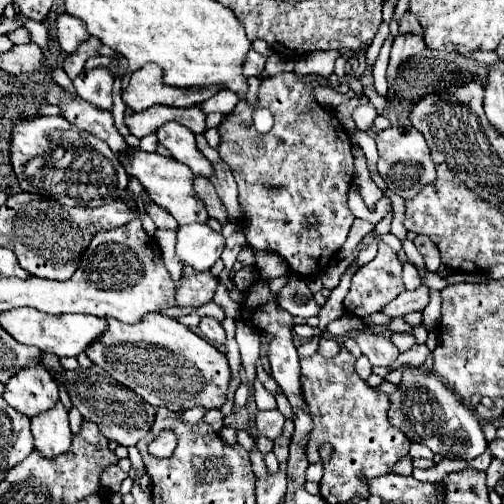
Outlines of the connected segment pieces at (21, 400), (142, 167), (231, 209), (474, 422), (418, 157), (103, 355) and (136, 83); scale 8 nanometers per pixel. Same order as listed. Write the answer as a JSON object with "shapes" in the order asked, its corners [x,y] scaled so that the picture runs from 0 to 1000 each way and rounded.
{"shapes":[[[[60,716],[56,728],[40,732],[12,760],[8,784],[16,804],[67,827],[115,796],[115,760],[99,748],[79,716]]],[[[282,296],[266,300],[266,308],[258,315],[250,315],[250,308],[238,312],[238,319],[250,331],[250,343],[258,351],[270,351],[282,371],[298,383],[298,391],[306,395],[310,407],[325,411],[349,438],[353,446],[377,446],[377,442],[413,442],[413,419],[401,403],[401,395],[393,395],[393,387],[385,383],[385,343],[377,339],[377,331],[313,308],[313,304],[286,304]]],[[[389,268],[389,288],[393,300],[421,323],[425,331],[425,347],[417,351],[417,363],[429,371],[440,403],[448,407],[448,419],[456,427],[456,438],[472,438],[480,431],[476,423],[476,403],[472,403],[472,379],[468,379],[468,359],[460,351],[456,331],[440,319],[440,312],[433,308],[433,300],[425,292],[413,288],[413,280],[405,276],[405,268]]],[[[810,728],[802,736],[802,752],[790,764],[794,780],[778,780],[778,812],[770,815],[774,835],[786,847],[806,855],[806,867],[849,883],[861,899],[881,907],[909,907],[909,911],[940,911],[968,891],[968,875],[960,871],[956,847],[940,819],[921,808],[917,796],[885,768],[861,740],[841,740],[837,728]]],[[[770,252],[754,264],[746,284],[754,304],[750,339],[766,367],[798,395],[821,395],[837,379],[837,371],[849,367],[849,359],[857,363],[865,355],[865,323],[857,319],[845,276],[821,252]]],[[[298,621],[282,641],[254,645],[234,633],[214,633],[218,649],[202,673],[171,692],[171,704],[234,760],[270,776],[306,808],[333,808],[361,819],[381,808],[440,812],[460,752],[452,708],[425,685],[393,669],[341,629]]],[[[302,125],[270,137],[258,149],[258,165],[242,177],[238,192],[250,212],[262,220],[286,220],[302,208],[337,208],[337,212],[381,212],[429,188],[429,181],[345,181],[321,165],[321,141]]]]}

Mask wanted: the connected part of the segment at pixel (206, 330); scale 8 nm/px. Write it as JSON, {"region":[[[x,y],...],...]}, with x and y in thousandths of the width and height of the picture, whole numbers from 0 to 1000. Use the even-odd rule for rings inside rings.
{"region":[[[403,629],[393,649],[397,649],[401,665],[405,665],[417,681],[444,685],[444,653],[440,653],[438,639],[423,629]]]}

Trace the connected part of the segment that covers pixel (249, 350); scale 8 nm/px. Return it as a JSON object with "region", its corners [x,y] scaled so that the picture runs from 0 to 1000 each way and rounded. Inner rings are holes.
{"region":[[[468,637],[468,677],[476,685],[480,728],[496,764],[508,756],[508,712],[516,708],[516,665],[484,637]]]}

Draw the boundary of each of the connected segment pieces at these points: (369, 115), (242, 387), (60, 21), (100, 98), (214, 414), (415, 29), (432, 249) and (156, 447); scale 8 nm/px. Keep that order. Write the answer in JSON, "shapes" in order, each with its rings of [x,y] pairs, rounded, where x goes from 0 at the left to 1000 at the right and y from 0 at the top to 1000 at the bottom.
{"shapes":[[[[714,208],[706,220],[702,220],[702,240],[706,240],[706,252],[714,260],[726,260],[738,240],[746,236],[746,216],[738,208]]],[[[478,760],[466,780],[462,810],[474,813],[480,806],[488,804],[492,788],[496,788],[494,764]]],[[[127,26],[127,30],[119,30],[119,34],[111,38],[107,58],[111,58],[107,69],[111,69],[111,77],[115,77],[115,89],[119,89],[135,109],[151,105],[155,93],[159,93],[159,85],[179,73],[171,50],[167,50],[159,38],[151,38],[151,34],[135,30],[135,26]]],[[[206,133],[167,141],[147,157],[155,188],[202,220],[222,220],[222,165],[226,153]]],[[[413,815],[413,819],[405,823],[405,839],[409,839],[409,843],[417,843],[429,859],[444,847],[444,843],[440,843],[440,831],[444,831],[444,827],[440,827],[440,819],[437,819],[437,815]]],[[[806,26],[806,30],[794,38],[794,65],[825,65],[825,69],[841,69],[841,58],[837,58],[837,50],[829,46],[829,38],[821,38],[821,30]]],[[[829,466],[829,470],[821,474],[821,486],[825,486],[825,494],[841,506],[845,530],[849,530],[857,542],[865,542],[869,530],[873,530],[873,498],[869,498],[869,490],[865,490],[853,474],[845,474],[845,466]]],[[[329,851],[298,879],[294,895],[300,903],[306,903],[306,907],[333,909],[341,903],[349,883],[349,865],[341,855]]]]}

